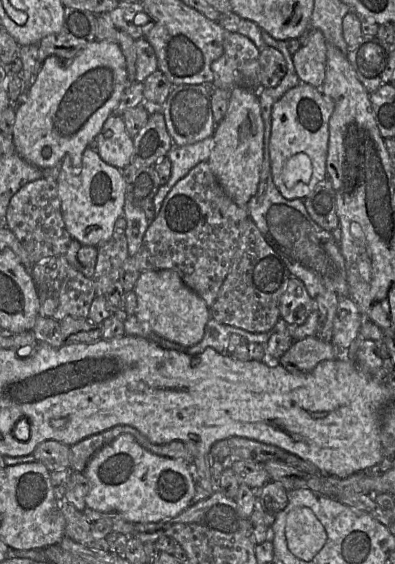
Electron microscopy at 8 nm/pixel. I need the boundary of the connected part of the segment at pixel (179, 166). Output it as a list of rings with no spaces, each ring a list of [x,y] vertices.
[[[209,136],[199,142],[185,146],[173,146],[167,153],[171,162],[171,175],[169,181],[161,185],[153,198],[153,207],[157,212],[161,208],[169,191],[174,185],[197,164],[207,161],[213,148],[214,140]]]

